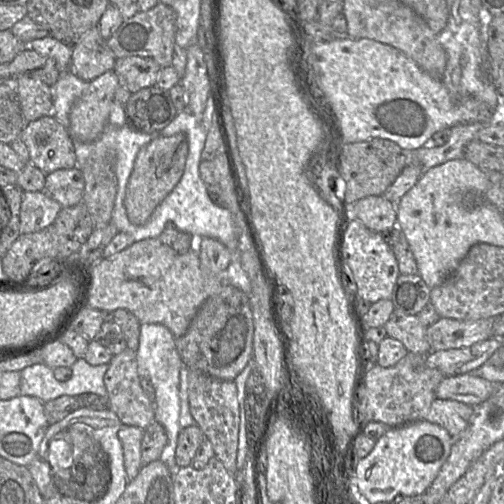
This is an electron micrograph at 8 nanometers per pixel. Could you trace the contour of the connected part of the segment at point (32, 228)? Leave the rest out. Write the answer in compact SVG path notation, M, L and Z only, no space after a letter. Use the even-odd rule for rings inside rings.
M44 191L24 192L20 206L19 233L38 232L51 226L62 206Z

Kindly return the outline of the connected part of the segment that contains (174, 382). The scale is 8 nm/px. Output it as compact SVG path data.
M141 324L139 345L138 349L136 350L136 359L138 365L139 379L140 376L149 378L155 389L155 402L154 402L155 420L163 425L168 437L168 441L160 455L159 460L161 460L168 467L173 479L173 474L175 474L177 470L175 455L177 440L179 432L181 430L179 424L180 417L179 384L180 384L180 370L183 367L183 361L176 348L175 336L171 333L171 331L167 327L161 324Z

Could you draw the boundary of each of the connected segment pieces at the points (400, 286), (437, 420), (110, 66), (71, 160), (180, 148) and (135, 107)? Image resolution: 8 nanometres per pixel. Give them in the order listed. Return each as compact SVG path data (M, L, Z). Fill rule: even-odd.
M419 273L400 274L394 285L391 301L396 310L417 315L430 302L431 288Z
M435 399L424 420L446 429L452 437L464 432L473 414L473 407L451 399Z
M99 27L89 29L72 48L69 70L84 81L92 81L114 69L117 58L100 34Z
M53 115L26 123L20 138L28 148L30 163L45 175L77 166L73 139Z
M184 133L156 137L139 150L124 198L126 214L132 224L146 223L154 210L175 188L183 175L187 155L188 140Z
M156 85L132 93L124 111L126 125L140 133L159 132L178 113L169 92Z

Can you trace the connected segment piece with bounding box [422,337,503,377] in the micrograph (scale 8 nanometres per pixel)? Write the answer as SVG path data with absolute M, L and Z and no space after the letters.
M491 337L469 347L439 350L422 355L426 355L426 368L439 369L445 377L455 376L482 366L502 343L502 339Z

